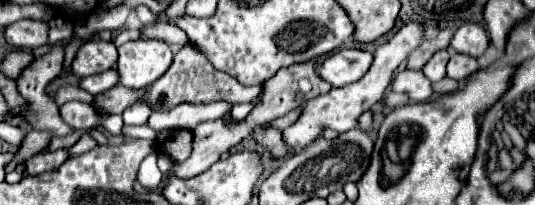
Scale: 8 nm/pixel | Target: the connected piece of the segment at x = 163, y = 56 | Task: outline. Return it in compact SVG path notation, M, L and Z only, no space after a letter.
M137 40L119 46L119 84L141 90L153 84L171 66L173 54L161 40Z

